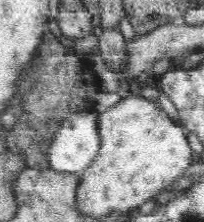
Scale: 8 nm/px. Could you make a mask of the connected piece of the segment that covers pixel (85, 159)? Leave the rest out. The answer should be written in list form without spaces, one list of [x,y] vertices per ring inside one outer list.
[[[80,112],[64,122],[48,152],[48,166],[52,170],[76,175],[88,168],[100,146],[96,120],[96,112]]]

